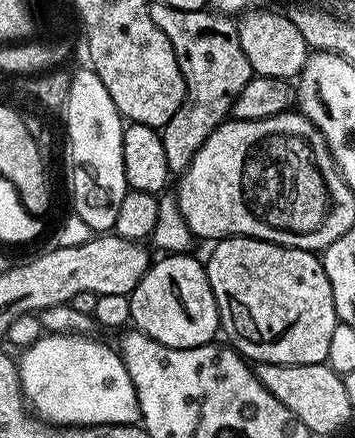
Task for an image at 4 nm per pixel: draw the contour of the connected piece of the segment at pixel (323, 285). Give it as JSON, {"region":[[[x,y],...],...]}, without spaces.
{"region":[[[236,235],[217,240],[213,247],[214,252],[211,253],[210,260],[207,258],[204,263],[206,276],[212,285],[212,293],[216,297],[218,322],[221,330],[224,332],[224,335],[226,331],[227,337],[231,339],[227,340],[232,344],[234,350],[255,364],[316,365],[317,363],[325,363],[328,357],[328,344],[332,338],[332,329],[336,329],[338,324],[338,314],[336,313],[336,305],[332,301],[332,285],[328,281],[328,273],[324,273],[324,265],[321,258],[313,251],[305,251],[295,247],[281,247],[263,239],[249,239],[246,235]]]}

